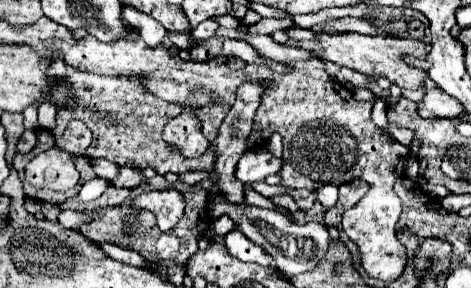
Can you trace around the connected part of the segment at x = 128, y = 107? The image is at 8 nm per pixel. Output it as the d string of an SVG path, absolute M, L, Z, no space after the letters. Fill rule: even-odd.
M67 68L67 78L73 86L75 102L71 110L75 112L75 118L83 120L91 132L93 142L87 148L87 156L91 158L107 158L111 162L117 162L121 166L137 166L137 168L155 168L159 174L175 172L193 172L193 170L215 170L215 150L213 142L219 134L221 120L229 114L231 106L227 102L211 102L205 108L195 108L195 116L199 120L201 132L209 140L209 148L199 158L185 158L179 154L179 150L171 148L167 142L163 142L163 128L165 124L185 112L185 106L177 106L173 102L165 102L157 98L155 94L149 94L145 90L145 82L141 78L129 78L129 76L97 76L93 72L83 72L77 68ZM143 106L147 106L143 110Z

